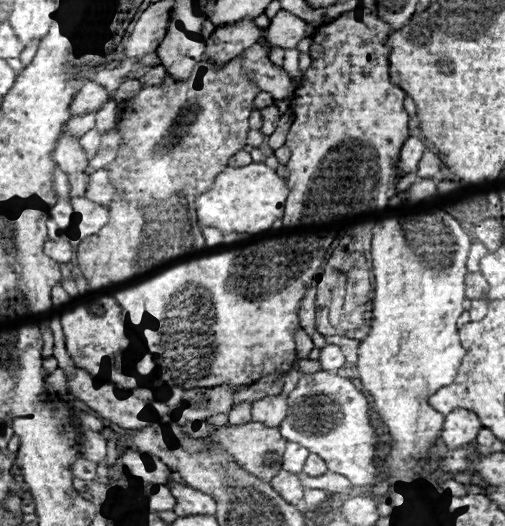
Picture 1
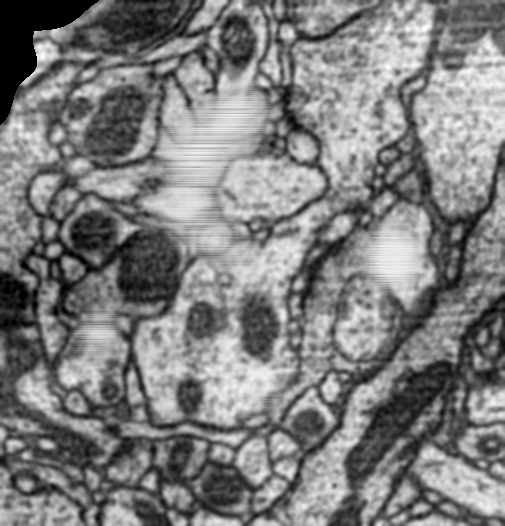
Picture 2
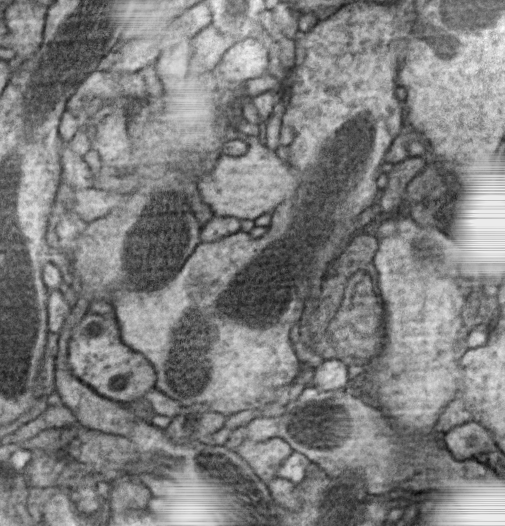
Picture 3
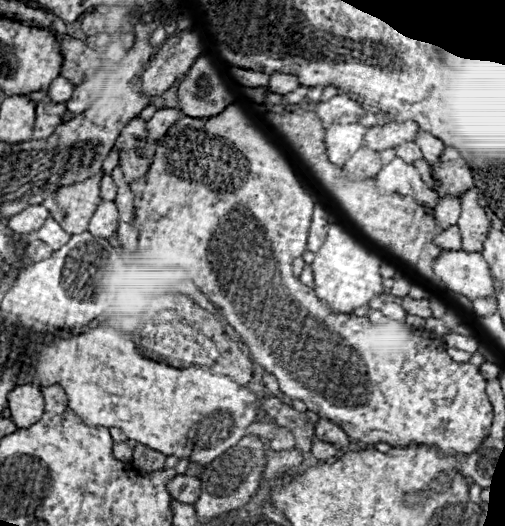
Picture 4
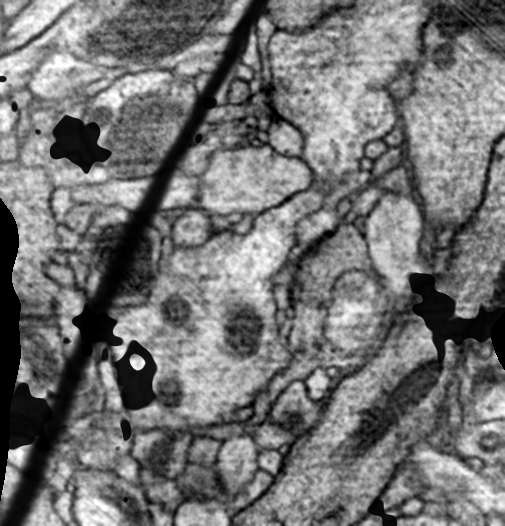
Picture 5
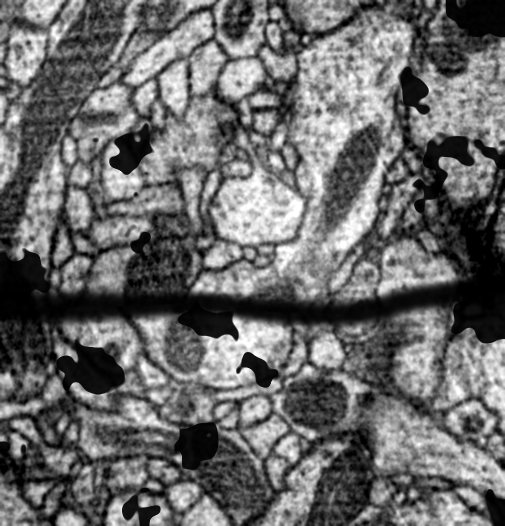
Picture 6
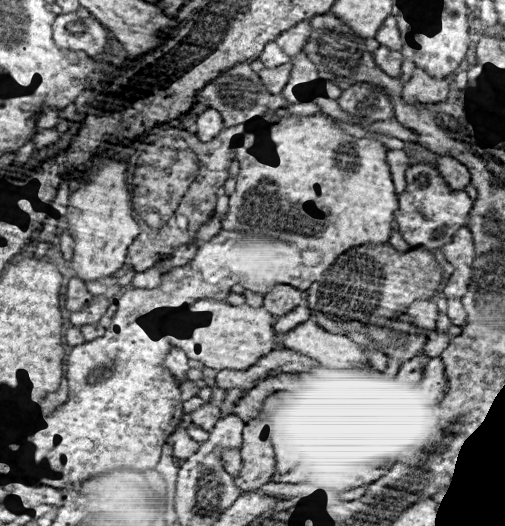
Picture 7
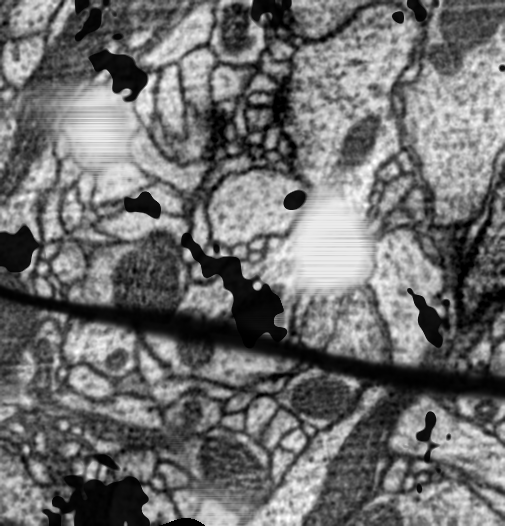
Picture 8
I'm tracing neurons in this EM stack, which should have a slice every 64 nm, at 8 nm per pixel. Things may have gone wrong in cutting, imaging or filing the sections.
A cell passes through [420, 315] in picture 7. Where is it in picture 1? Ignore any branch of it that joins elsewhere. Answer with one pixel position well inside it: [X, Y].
[61, 218]

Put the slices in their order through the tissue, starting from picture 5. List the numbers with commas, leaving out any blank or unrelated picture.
5, 2, 7, 8, 6, 3, 4, 1

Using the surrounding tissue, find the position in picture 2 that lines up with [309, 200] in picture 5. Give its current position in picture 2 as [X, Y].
[325, 207]

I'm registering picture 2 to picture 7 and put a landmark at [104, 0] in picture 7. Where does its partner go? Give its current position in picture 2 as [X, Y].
[464, 478]

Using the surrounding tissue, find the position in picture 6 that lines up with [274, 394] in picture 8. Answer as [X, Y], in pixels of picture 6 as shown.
[266, 398]

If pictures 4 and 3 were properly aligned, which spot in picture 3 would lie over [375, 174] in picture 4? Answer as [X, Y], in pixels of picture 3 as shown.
[110, 162]

